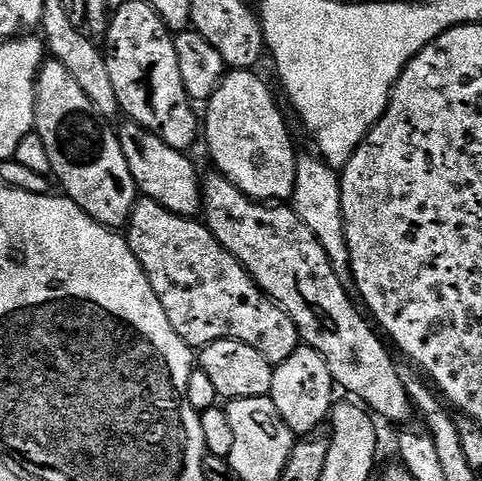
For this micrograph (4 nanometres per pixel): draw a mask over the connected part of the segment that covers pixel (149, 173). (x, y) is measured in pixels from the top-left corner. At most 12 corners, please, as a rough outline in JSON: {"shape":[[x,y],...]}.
{"shape":[[127,119],[117,132],[136,190],[192,219],[203,207],[201,173]]}

